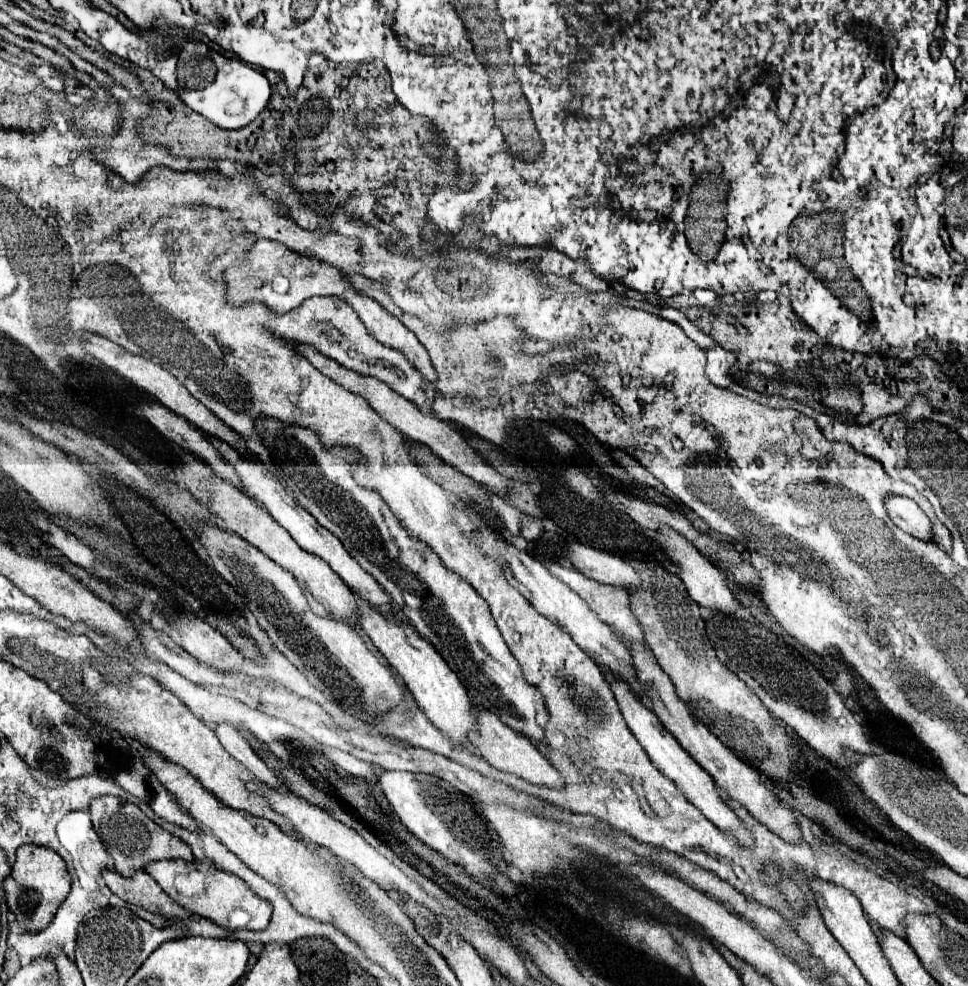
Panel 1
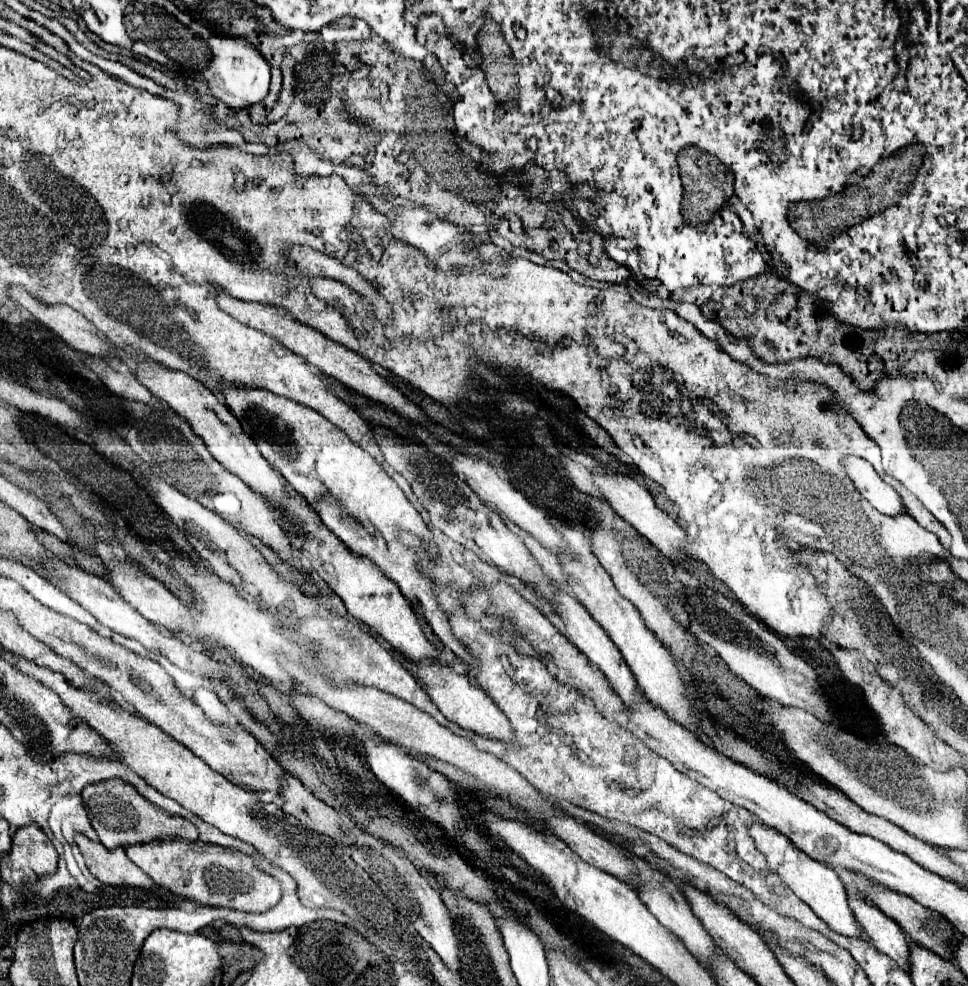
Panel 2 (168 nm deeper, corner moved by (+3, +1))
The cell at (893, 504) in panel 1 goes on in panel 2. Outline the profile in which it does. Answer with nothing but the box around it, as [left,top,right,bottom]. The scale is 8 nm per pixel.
[844,456,904,516]

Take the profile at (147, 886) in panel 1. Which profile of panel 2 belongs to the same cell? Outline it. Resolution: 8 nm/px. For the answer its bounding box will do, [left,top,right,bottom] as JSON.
[74,834,154,888]

